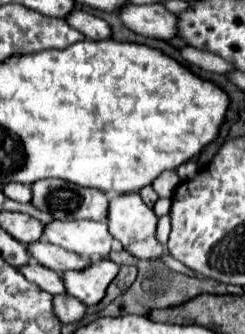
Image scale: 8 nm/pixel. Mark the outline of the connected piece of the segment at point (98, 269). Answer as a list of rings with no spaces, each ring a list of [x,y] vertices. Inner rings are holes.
[[[107,258],[93,260],[81,272],[61,274],[65,290],[87,306],[95,306],[103,298],[105,288],[113,278],[115,278],[115,270],[111,270],[111,260]]]

